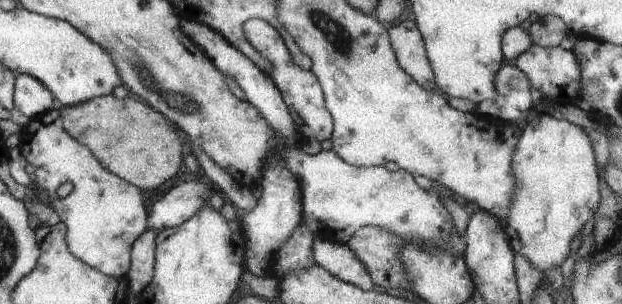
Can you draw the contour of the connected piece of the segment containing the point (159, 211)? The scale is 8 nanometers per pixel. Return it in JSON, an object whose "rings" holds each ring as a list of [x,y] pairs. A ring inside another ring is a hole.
{"rings":[[[189,180],[173,186],[161,200],[153,204],[148,213],[147,228],[159,232],[183,224],[192,216],[195,216],[205,205],[209,205],[207,187],[216,190],[209,180]],[[207,193],[207,194],[206,194]]]}

